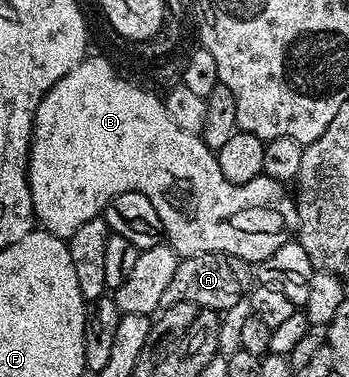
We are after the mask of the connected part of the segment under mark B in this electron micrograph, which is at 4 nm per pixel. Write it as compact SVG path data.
M88 62L88 66L80 66L80 70L76 70L76 74L68 74L68 78L62 79L60 86L44 91L42 100L36 105L32 149L28 151L28 183L30 184L32 213L35 221L54 236L65 240L72 238L74 232L78 232L78 228L82 228L82 224L86 224L86 220L101 217L105 205L114 196L131 190L142 192L142 196L146 196L150 200L150 204L154 204L154 208L158 208L158 220L162 220L164 225L167 245L171 246L180 258L193 258L199 254L226 253L234 258L241 258L243 262L249 264L255 263L254 260L257 258L257 263L262 264L269 258L273 250L282 248L282 244L293 241L294 235L297 233L296 200L289 191L288 194L284 191L287 190L285 183L276 182L272 178L263 176L250 180L246 184L234 184L230 180L226 180L226 176L222 176L222 168L218 168L218 160L214 151L205 144L199 134L182 132L182 128L178 128L178 124L174 124L174 120L170 120L170 112L156 106L156 102L152 102L152 98L148 98L148 94L140 94L140 90L132 90L132 86L128 86L128 82L120 82L120 78L116 78L116 74L112 74L112 70L108 70L108 66L104 66L104 62Z

